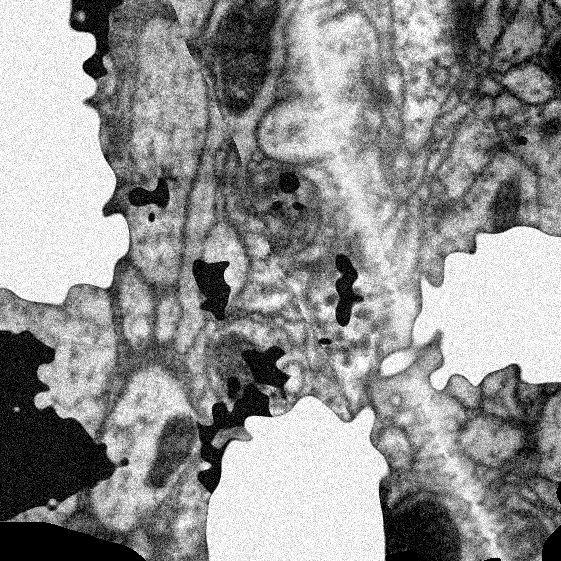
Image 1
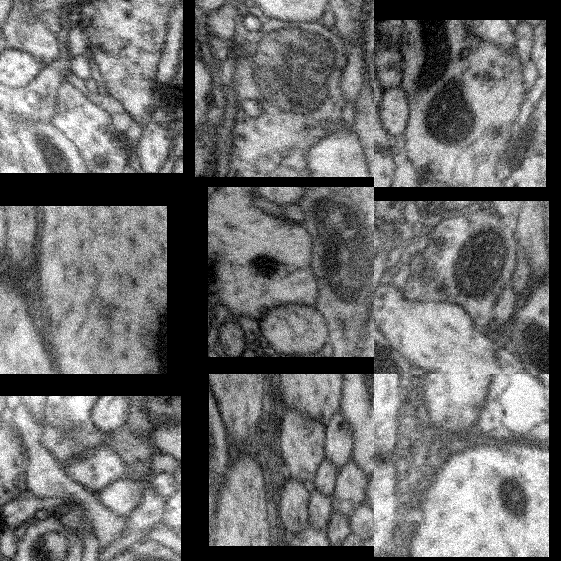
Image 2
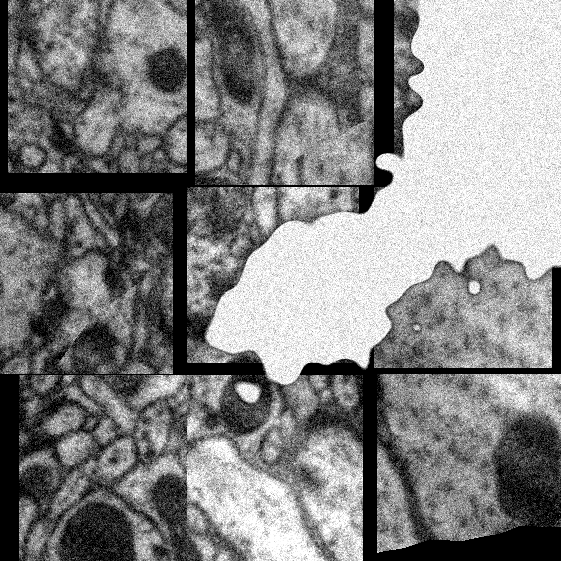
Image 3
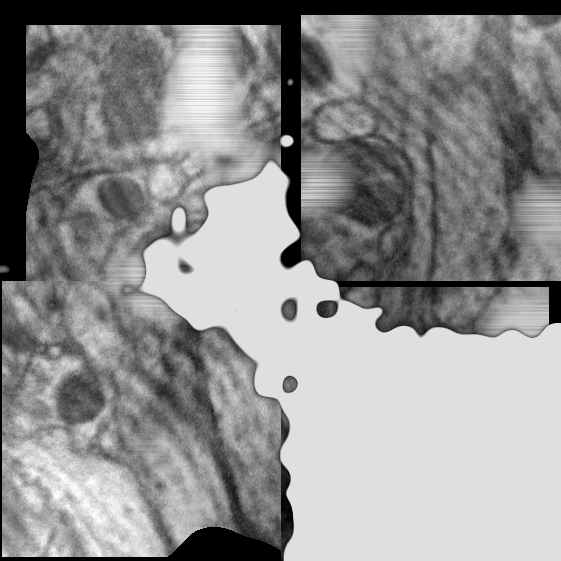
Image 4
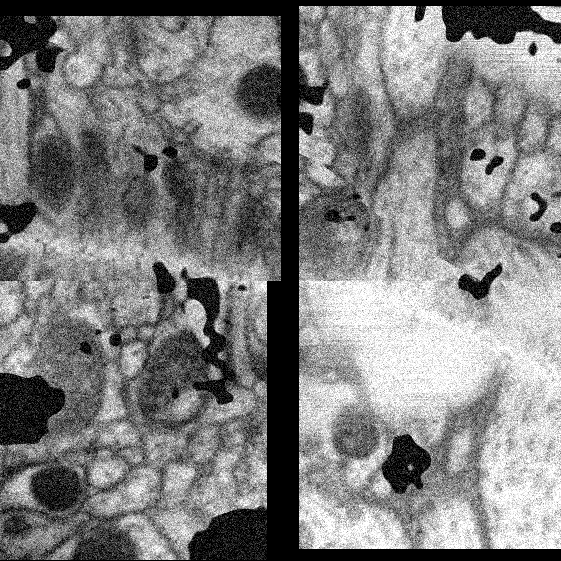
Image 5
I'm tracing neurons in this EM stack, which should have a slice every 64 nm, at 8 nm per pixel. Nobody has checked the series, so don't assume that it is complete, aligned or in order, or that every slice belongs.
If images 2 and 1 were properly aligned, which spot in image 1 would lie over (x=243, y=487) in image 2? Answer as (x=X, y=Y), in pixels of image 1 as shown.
(x=167, y=55)

